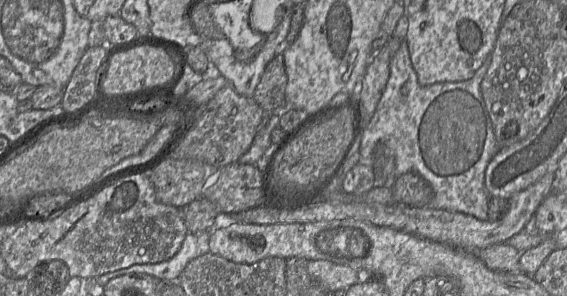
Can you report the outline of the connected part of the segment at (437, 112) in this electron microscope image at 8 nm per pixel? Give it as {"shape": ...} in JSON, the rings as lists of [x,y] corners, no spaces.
{"shape":[[[405,40],[402,41],[390,62],[389,78],[382,97],[360,138],[360,162],[372,167],[376,186],[391,188],[397,177],[416,171],[433,189],[434,197],[430,208],[457,211],[480,220],[487,220],[490,197],[485,189],[485,171],[500,149],[481,92],[481,82],[490,64],[491,55],[471,79],[422,86],[411,64],[408,45]]]}

